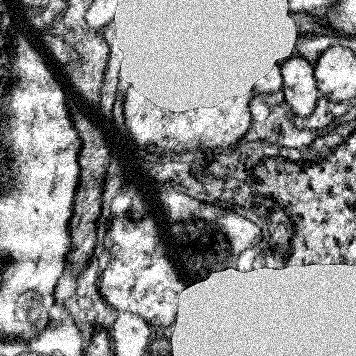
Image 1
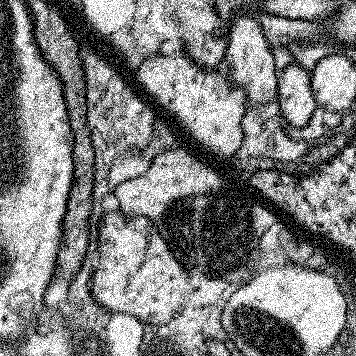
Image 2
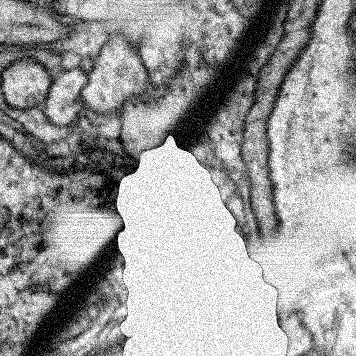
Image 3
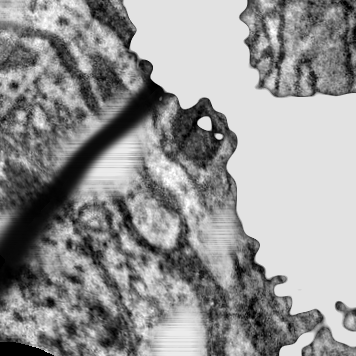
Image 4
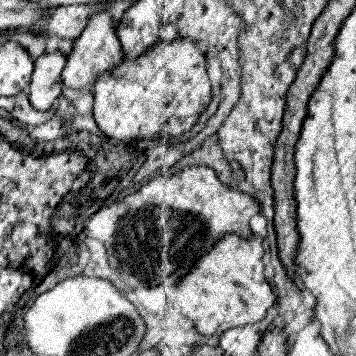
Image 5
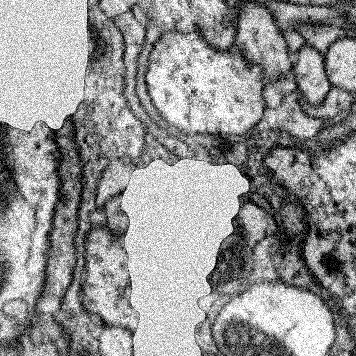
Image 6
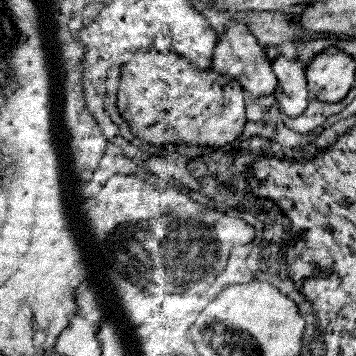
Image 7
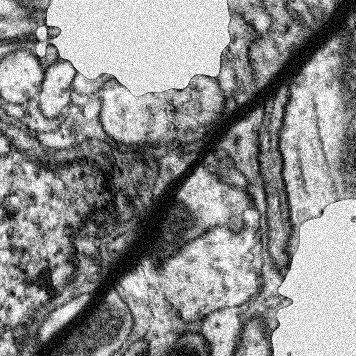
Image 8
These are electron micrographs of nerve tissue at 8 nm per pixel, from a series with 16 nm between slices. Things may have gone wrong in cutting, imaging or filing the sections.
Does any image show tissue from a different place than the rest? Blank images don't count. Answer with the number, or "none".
4

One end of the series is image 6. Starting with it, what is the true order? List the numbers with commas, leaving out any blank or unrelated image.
6, 2, 1, 8, 5, 7, 3

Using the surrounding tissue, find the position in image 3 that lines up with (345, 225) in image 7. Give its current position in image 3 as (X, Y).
(25, 243)

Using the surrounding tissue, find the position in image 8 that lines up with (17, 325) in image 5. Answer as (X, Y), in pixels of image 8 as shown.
(33, 339)

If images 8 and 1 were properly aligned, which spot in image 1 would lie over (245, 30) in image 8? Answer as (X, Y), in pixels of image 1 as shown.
(110, 28)

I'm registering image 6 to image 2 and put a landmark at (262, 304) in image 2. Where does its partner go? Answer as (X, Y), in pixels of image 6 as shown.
(252, 317)

